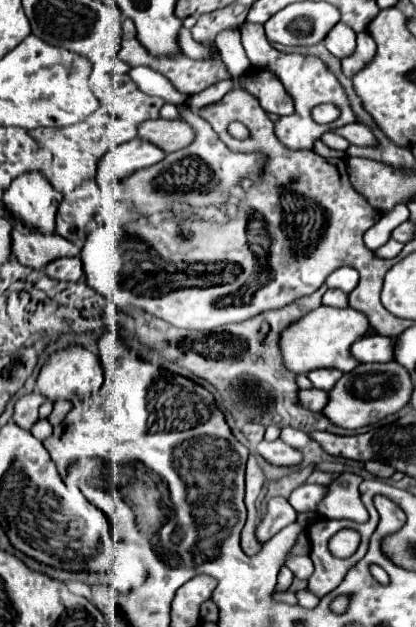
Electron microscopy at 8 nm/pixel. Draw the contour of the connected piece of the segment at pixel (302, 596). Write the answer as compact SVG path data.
M298 591L298 603L302 605L302 607L306 607L306 609L314 609L316 605L318 605L318 601L320 601L320 597L316 597L312 591Z

